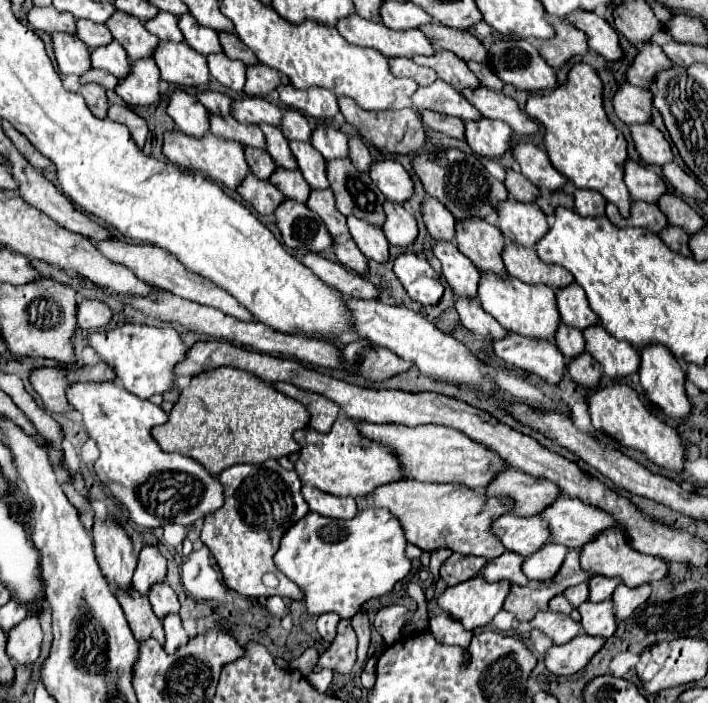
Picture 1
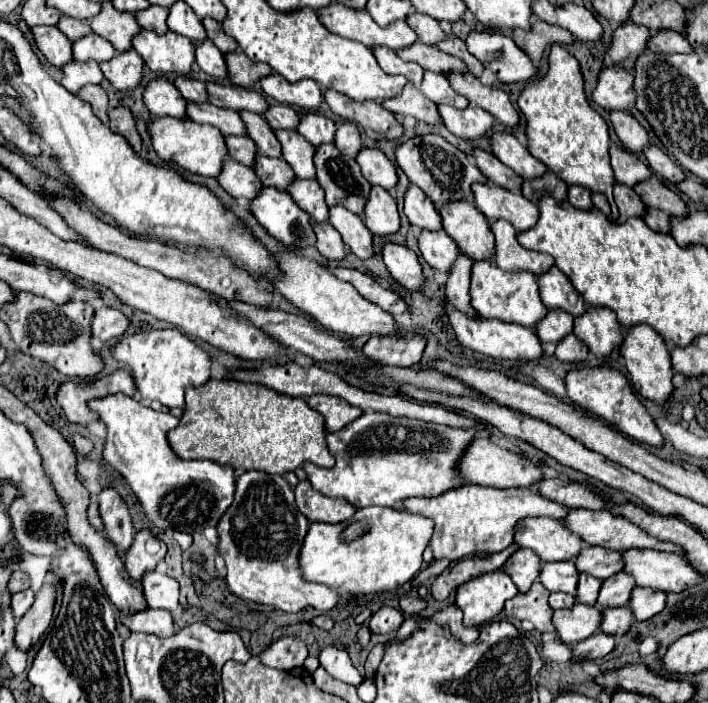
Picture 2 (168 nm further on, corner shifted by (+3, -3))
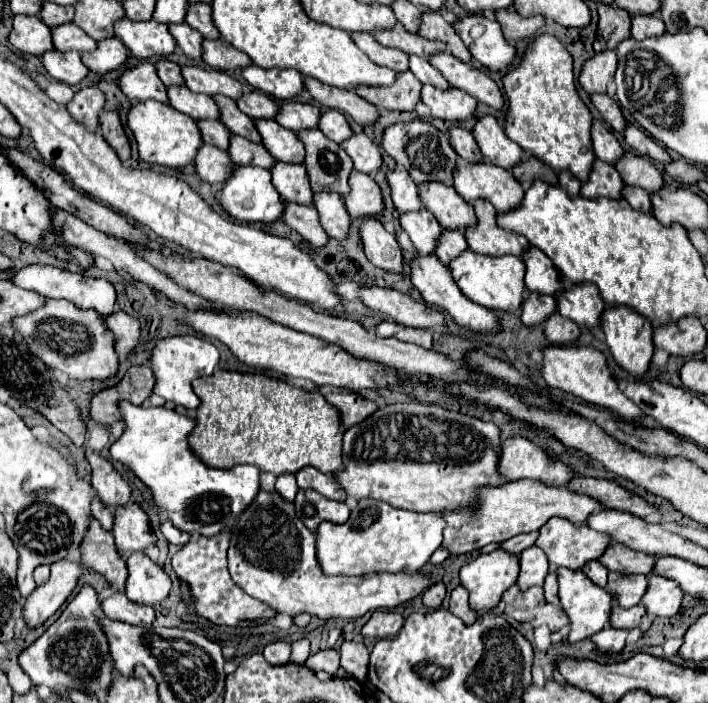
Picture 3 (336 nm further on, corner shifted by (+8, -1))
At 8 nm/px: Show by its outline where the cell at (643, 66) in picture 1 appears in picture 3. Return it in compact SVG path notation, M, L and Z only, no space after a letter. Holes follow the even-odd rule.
M598 4L598 30L594 40L594 50L602 52L604 48L616 48L620 40L630 38L630 14L614 4Z

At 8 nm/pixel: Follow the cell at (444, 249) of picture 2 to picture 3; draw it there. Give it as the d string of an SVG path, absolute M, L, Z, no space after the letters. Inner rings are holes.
M422 208L418 212L400 214L400 226L414 242L418 254L434 252L436 240L440 238L440 232L442 232L442 226L426 208Z

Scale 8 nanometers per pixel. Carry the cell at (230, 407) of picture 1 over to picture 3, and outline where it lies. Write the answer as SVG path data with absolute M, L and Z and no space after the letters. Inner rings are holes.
M216 370L208 378L196 378L192 386L202 406L196 410L198 426L188 440L196 456L208 466L228 470L240 464L254 464L276 476L298 472L304 466L314 466L326 474L336 474L344 468L340 410L326 404L318 390L306 392L264 374L228 370Z

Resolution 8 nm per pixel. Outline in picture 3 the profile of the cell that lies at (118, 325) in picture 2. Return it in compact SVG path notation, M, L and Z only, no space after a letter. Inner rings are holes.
M114 312L106 318L106 326L116 336L116 352L126 358L140 344L140 322L126 312Z

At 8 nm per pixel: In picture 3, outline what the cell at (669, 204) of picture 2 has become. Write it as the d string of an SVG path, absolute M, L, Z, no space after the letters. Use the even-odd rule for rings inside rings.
M624 152L620 156L620 160L616 160L616 170L622 176L624 184L630 186L640 186L644 188L648 194L654 194L656 190L662 188L664 178L660 174L660 170L652 164L650 158L644 158L640 154L634 152Z

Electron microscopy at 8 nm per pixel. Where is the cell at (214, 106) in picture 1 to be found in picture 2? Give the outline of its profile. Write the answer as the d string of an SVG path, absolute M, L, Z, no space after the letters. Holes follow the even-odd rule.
M175 78L175 86L189 102L209 104L209 96L207 96L207 90L205 90L203 82L193 80L193 78Z

